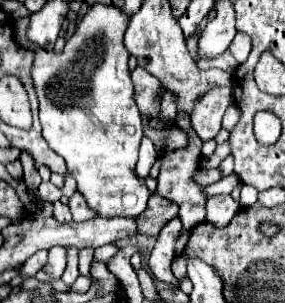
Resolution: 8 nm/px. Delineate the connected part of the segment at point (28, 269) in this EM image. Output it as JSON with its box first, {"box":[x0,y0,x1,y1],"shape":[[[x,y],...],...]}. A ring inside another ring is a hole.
{"box":[19,252,47,278],"shape":[[[37,252],[37,254],[33,254],[33,256],[19,268],[19,274],[21,274],[23,278],[31,278],[31,276],[35,276],[35,274],[43,268],[45,262],[47,262],[47,252]]]}

